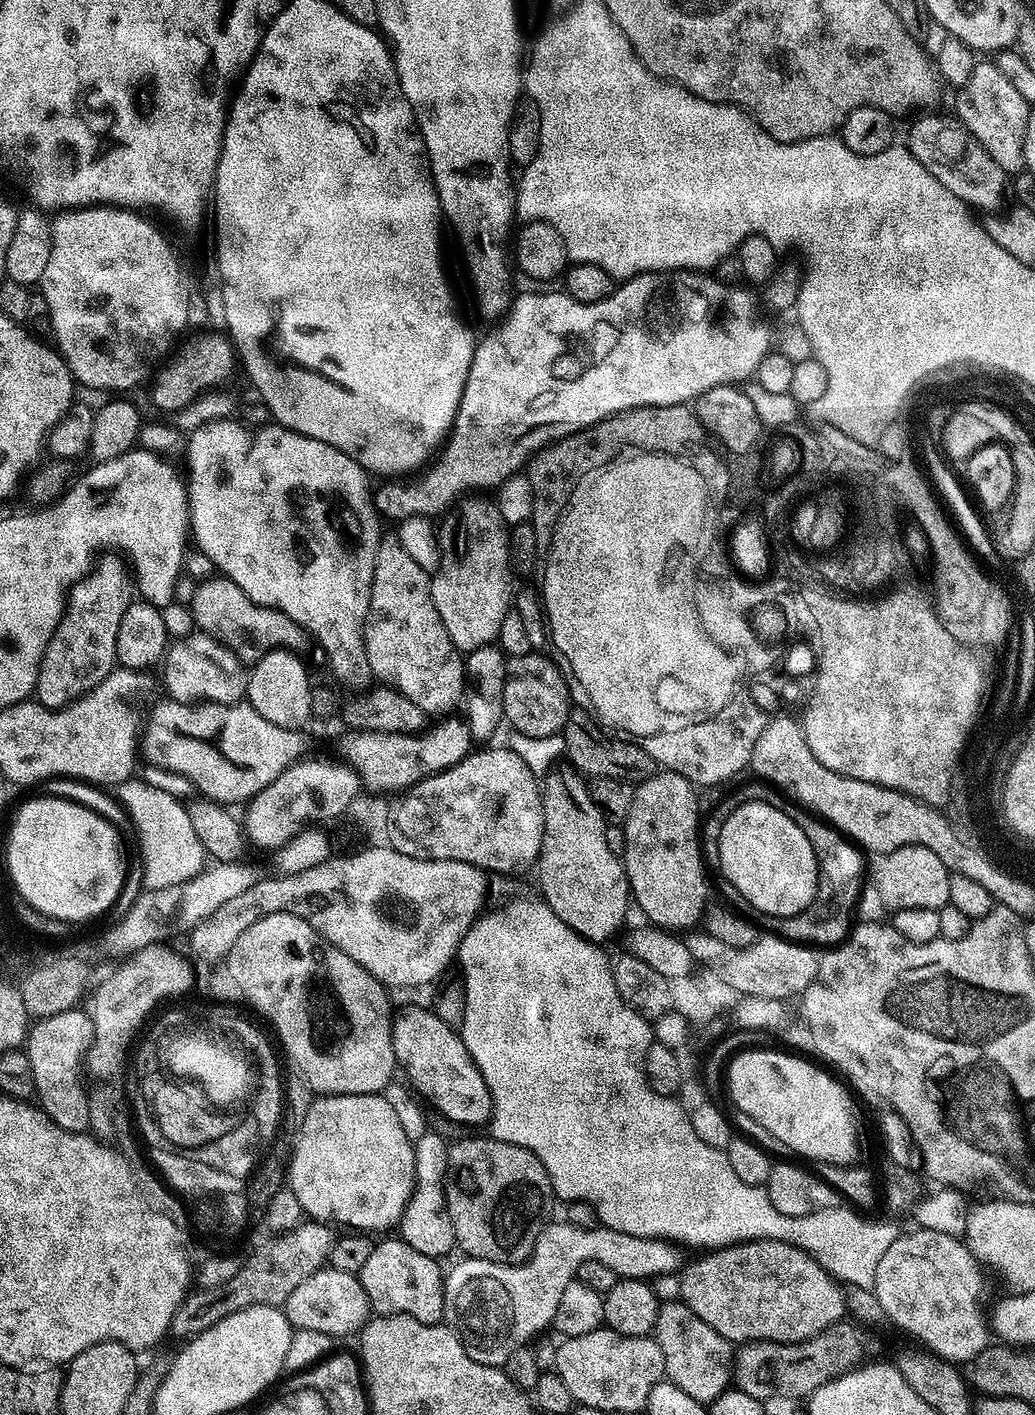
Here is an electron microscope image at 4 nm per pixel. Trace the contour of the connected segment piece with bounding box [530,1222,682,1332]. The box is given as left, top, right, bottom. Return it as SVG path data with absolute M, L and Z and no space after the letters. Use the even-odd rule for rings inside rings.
M567 1222L559 1223L545 1224L530 1257L532 1328L536 1332L542 1331L544 1327L547 1329L551 1325L554 1310L558 1310L558 1302L562 1298L562 1290L566 1290L566 1286L570 1286L570 1282L576 1279L576 1271L578 1266L582 1266L582 1262L587 1260L603 1262L604 1265L610 1266L610 1270L614 1270L617 1278L625 1280L651 1281L653 1276L681 1271L681 1249L671 1241L642 1238L603 1226L579 1228Z

